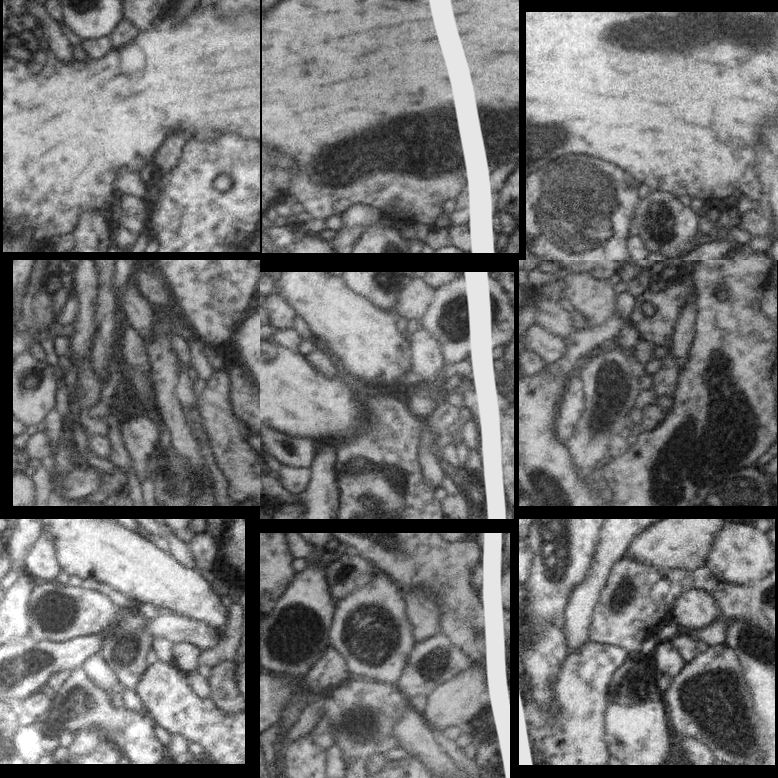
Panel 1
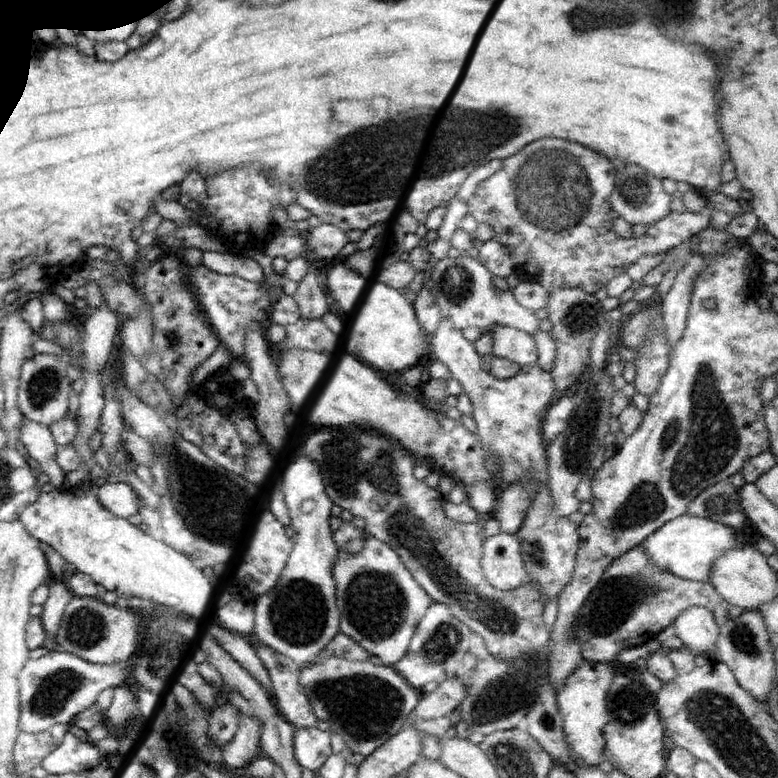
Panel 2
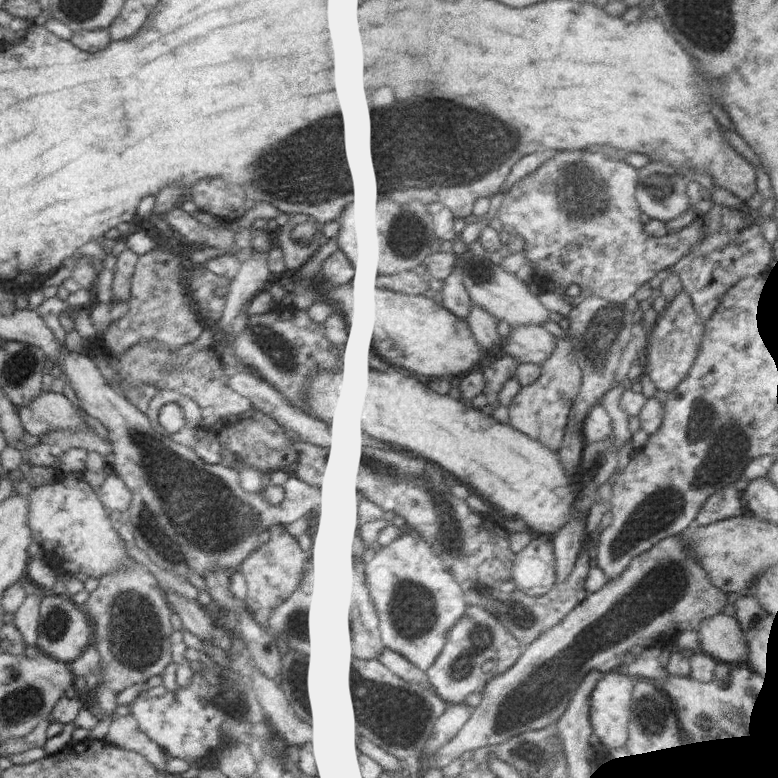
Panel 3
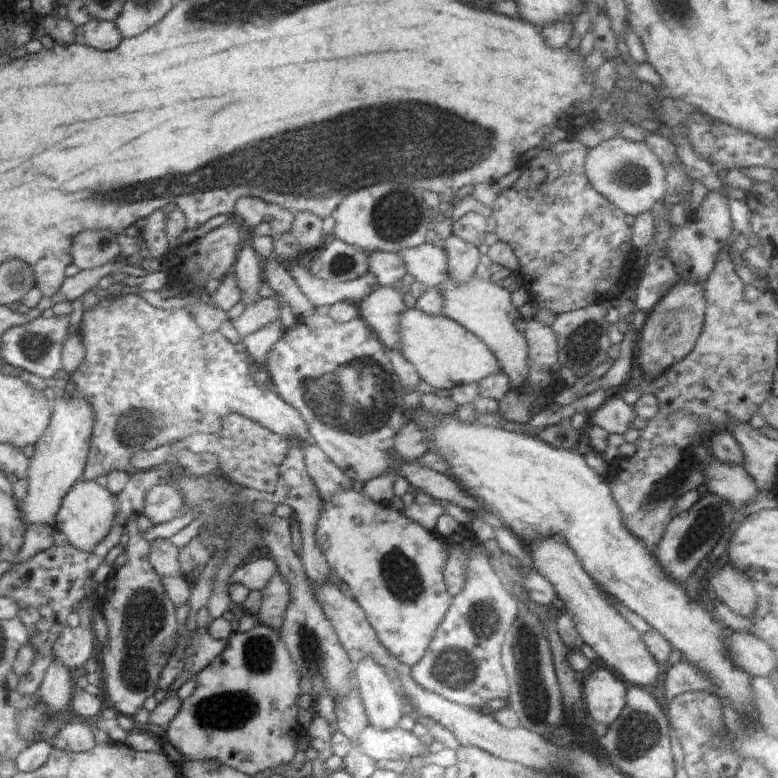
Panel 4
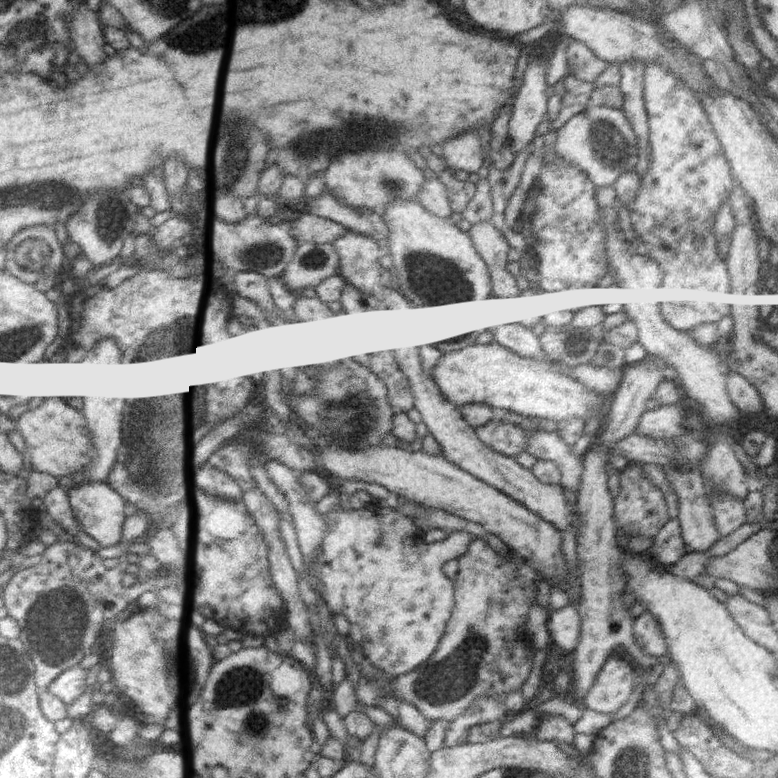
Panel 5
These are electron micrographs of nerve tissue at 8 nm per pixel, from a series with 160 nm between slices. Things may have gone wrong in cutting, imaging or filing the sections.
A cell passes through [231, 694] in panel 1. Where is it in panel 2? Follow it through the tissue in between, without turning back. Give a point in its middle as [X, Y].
[247, 745]

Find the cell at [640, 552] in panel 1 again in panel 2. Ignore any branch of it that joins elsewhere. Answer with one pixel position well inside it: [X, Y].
[687, 548]

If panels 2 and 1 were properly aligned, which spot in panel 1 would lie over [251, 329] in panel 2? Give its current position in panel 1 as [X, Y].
[235, 312]

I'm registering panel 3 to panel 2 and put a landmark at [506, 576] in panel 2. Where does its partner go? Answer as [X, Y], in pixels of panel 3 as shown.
[534, 582]

